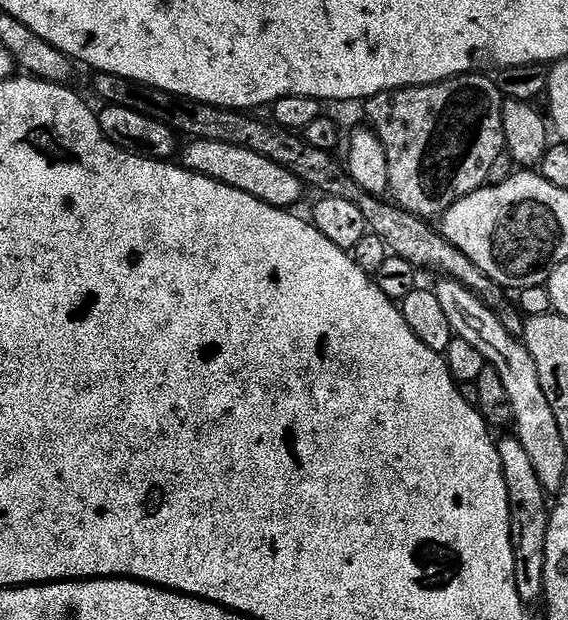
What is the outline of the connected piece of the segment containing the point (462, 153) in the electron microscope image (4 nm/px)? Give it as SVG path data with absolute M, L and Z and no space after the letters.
M473 73L470 75L456 75L453 79L443 79L440 83L431 83L425 87L401 87L398 91L383 91L380 95L367 100L368 119L371 130L375 131L376 136L382 141L382 145L386 149L386 161L390 169L390 181L388 189L391 198L397 207L404 208L405 211L420 216L421 219L431 220L432 215L435 217L443 216L446 209L450 209L450 205L454 205L454 201L458 201L462 197L466 197L470 193L474 193L480 187L488 183L490 177L490 169L493 162L498 158L499 154L507 151L512 155L513 161L524 169L532 169L541 164L543 157L549 149L550 139L548 139L548 131L550 135L550 123L547 118L531 102L523 103L517 99L505 99L500 91L496 88L495 78L489 77L484 73Z

